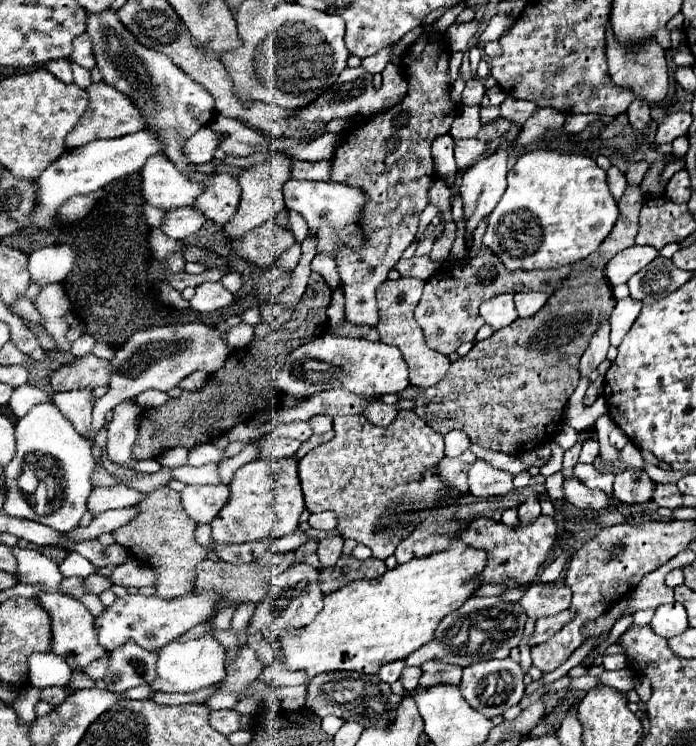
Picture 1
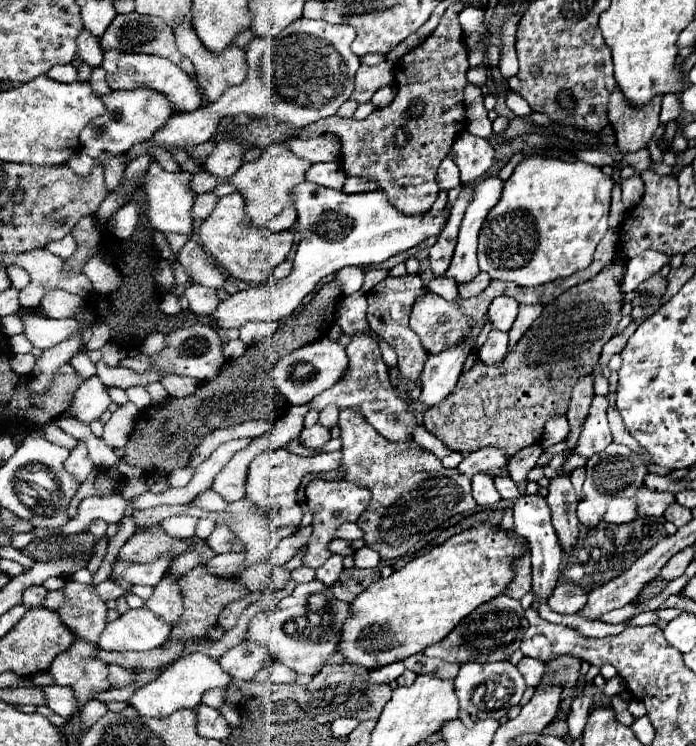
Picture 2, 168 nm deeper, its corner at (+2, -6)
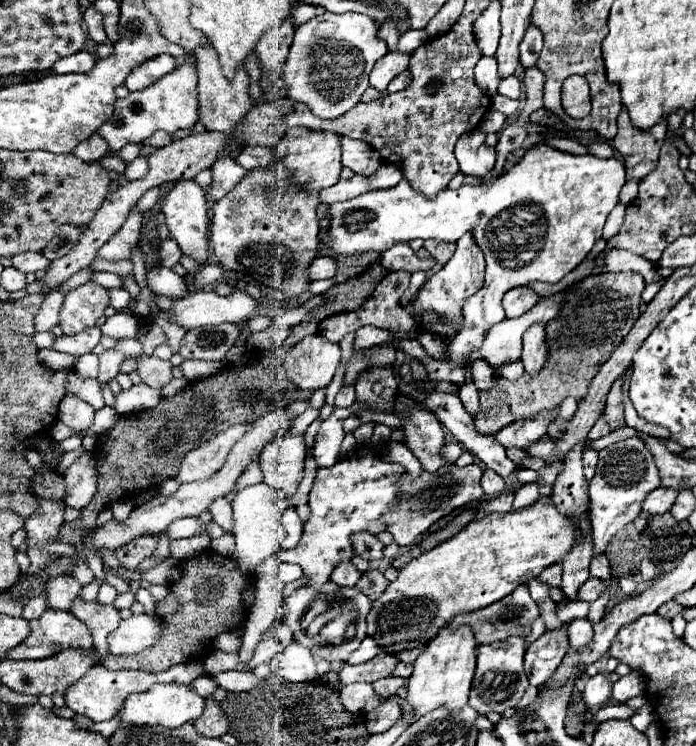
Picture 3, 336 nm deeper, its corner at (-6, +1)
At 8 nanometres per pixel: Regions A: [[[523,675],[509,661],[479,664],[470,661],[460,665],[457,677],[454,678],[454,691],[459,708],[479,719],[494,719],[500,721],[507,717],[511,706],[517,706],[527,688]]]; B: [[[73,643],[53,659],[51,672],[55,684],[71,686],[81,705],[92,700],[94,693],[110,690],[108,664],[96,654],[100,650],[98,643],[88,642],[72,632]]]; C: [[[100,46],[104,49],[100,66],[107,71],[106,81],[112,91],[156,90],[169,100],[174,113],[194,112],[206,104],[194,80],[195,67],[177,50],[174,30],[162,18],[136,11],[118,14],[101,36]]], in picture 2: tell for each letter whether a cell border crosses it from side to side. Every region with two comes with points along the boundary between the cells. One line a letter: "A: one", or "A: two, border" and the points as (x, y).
A: one
B: one
C: two, border (104, 49), (117, 48), (128, 52), (161, 55), (170, 59), (193, 77)

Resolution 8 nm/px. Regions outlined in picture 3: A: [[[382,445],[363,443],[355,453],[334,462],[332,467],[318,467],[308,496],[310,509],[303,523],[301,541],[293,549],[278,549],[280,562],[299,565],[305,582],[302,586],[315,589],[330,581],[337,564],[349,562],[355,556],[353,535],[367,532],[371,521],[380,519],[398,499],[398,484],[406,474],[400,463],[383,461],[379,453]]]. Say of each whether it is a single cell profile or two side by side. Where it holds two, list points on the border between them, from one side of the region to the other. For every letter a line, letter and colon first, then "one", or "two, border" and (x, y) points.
A: one

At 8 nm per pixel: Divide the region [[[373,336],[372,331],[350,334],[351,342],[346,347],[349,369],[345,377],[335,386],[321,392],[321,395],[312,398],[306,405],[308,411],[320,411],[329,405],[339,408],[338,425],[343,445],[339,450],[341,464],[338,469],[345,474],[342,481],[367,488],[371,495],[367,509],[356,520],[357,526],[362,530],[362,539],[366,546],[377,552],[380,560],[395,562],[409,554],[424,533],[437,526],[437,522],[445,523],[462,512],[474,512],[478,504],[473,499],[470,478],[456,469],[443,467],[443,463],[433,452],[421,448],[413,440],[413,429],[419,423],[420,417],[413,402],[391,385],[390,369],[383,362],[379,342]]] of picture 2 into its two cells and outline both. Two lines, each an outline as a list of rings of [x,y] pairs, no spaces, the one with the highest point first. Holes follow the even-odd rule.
[[[372,331],[350,334],[351,342],[346,347],[349,369],[345,377],[335,386],[321,392],[321,395],[312,398],[306,405],[308,411],[320,411],[329,405],[337,406],[339,411],[355,410],[385,439],[391,442],[404,441],[412,437],[413,429],[419,423],[420,417],[413,402],[391,385],[390,369],[383,362],[379,342],[373,336]]]
[[[351,409],[340,410],[338,416],[340,439],[342,442],[341,464],[339,470],[345,474],[342,481],[351,482],[357,486],[367,488],[371,495],[367,509],[356,520],[358,528],[362,530],[362,539],[366,546],[380,556],[380,560],[402,558],[409,554],[421,540],[425,532],[433,530],[437,522],[445,523],[447,520],[462,512],[474,512],[478,508],[472,495],[471,479],[463,476],[456,469],[443,467],[443,463],[433,452],[421,448],[413,437],[404,441],[391,442],[385,439],[373,426],[369,425],[359,412]]]

